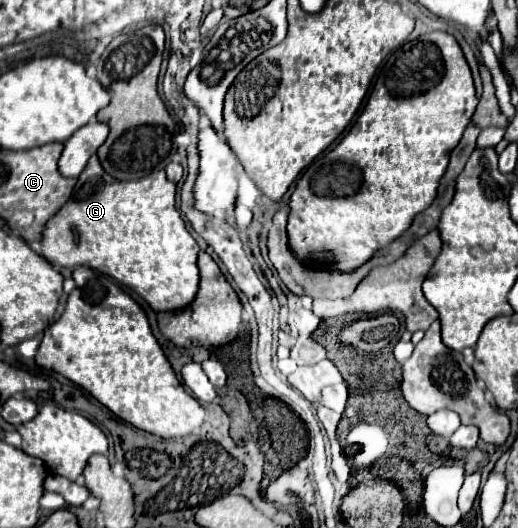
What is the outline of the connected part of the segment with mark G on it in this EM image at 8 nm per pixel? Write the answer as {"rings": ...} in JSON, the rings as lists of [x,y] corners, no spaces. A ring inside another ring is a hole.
{"rings":[[[97,156],[89,158],[89,164],[77,178],[75,190],[69,202],[49,218],[41,238],[43,256],[49,258],[53,264],[75,268],[87,266],[99,270],[115,278],[117,282],[135,290],[155,312],[163,310],[179,310],[193,302],[199,286],[199,268],[197,268],[197,252],[199,246],[193,236],[187,232],[181,214],[175,208],[175,184],[167,180],[163,170],[155,170],[153,174],[121,182],[111,178],[99,164]]]}

